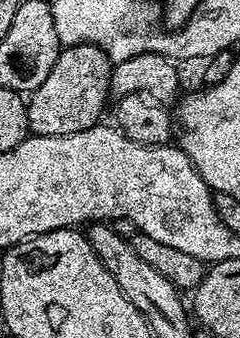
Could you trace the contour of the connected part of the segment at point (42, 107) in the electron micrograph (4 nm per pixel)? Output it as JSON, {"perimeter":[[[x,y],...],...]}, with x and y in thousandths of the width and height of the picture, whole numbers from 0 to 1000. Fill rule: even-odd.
{"perimeter":[[[338,130],[263,142],[238,166],[238,183],[208,204],[204,225],[163,260],[121,278],[113,302],[113,382],[146,402],[263,402],[304,391],[367,385],[417,370],[429,322],[446,314],[446,290],[463,278],[463,198],[467,183],[421,142]]]}

